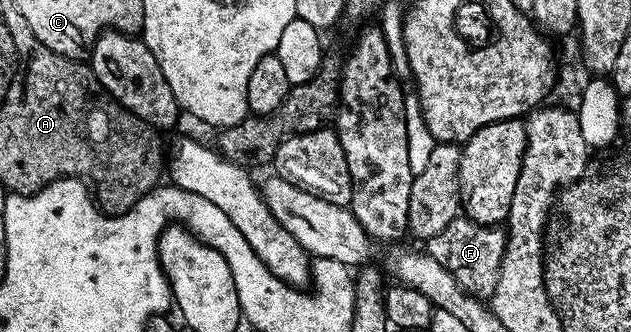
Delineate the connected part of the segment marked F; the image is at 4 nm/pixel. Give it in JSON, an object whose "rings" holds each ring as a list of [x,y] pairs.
{"rings":[[[458,217],[435,237],[424,240],[424,250],[439,265],[443,265],[455,277],[455,281],[468,295],[482,301],[492,300],[495,285],[499,281],[499,269],[503,265],[507,235],[500,226],[488,227],[464,217]]]}

